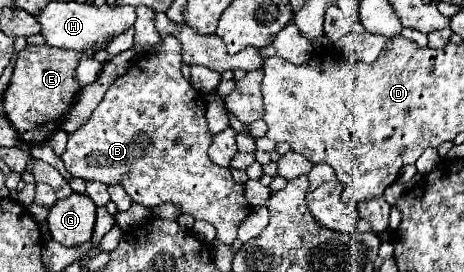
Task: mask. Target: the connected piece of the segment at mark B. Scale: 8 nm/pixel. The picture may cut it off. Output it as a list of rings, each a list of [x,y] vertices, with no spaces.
[[[166,36],[160,42],[160,50],[138,58],[124,76],[118,76],[92,112],[90,120],[68,136],[62,160],[72,176],[82,180],[98,180],[104,184],[120,184],[134,202],[146,208],[172,202],[182,208],[182,214],[190,214],[194,220],[212,224],[216,228],[216,238],[222,244],[234,244],[238,224],[242,224],[252,208],[244,196],[244,184],[240,186],[234,182],[228,168],[222,168],[208,158],[212,134],[206,126],[204,96],[198,94],[182,76],[180,50],[182,44],[174,36]]]

